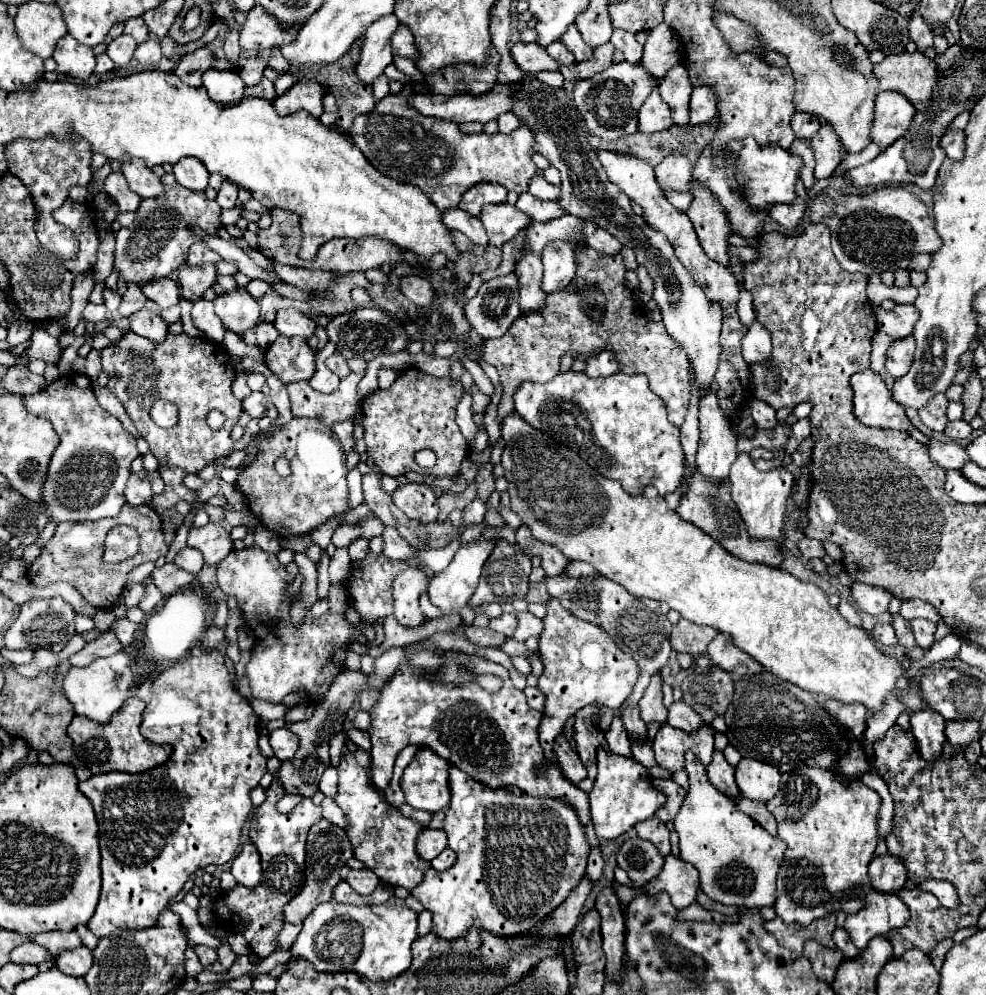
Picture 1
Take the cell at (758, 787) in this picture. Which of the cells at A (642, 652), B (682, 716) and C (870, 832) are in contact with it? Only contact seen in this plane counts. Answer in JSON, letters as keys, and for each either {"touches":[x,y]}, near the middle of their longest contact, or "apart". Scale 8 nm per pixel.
{"A":"apart","B":"apart","C":{"touches":[778,789]}}

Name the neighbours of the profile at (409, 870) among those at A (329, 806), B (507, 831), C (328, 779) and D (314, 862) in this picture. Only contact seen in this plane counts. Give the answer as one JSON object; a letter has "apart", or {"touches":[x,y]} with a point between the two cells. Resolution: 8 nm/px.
{"A":{"touches":[342,811]},"B":{"touches":[422,880]},"C":{"touches":[337,782]},"D":{"touches":[350,842]}}

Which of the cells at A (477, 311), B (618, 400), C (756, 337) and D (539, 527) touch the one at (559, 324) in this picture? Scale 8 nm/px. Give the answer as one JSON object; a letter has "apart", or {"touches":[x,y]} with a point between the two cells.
{"A":{"touches":[506,330]},"B":{"touches":[654,393]},"C":"apart","D":{"touches":[506,416]}}

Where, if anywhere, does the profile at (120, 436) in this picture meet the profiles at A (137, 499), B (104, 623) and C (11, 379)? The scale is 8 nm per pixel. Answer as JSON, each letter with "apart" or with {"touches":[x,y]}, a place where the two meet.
{"A":{"touches":[125,487]},"B":"apart","C":{"touches":[34,392]}}

